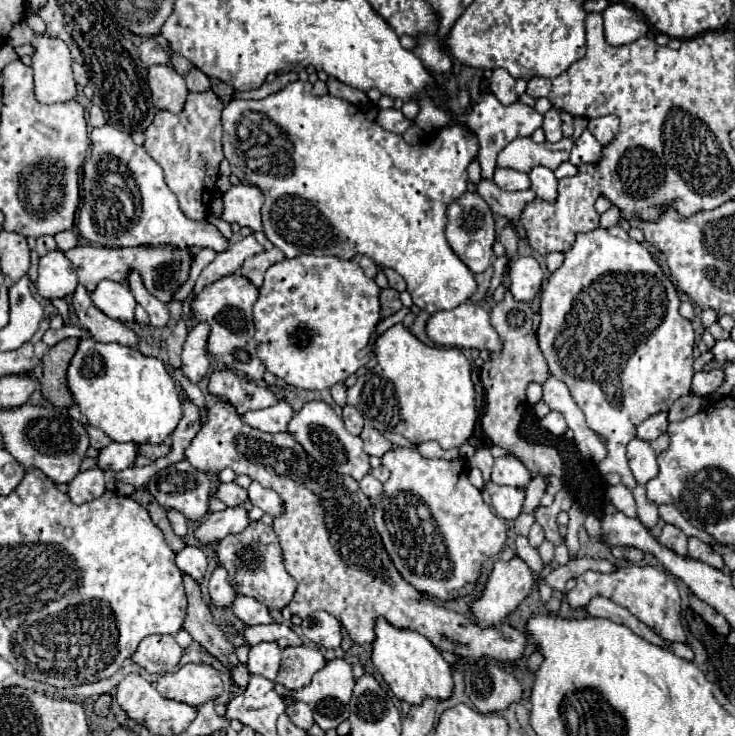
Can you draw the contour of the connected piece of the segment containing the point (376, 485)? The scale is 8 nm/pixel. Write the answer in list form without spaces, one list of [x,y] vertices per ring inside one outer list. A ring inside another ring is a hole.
[[[368,474],[368,476],[364,476],[364,478],[360,480],[360,490],[362,490],[370,500],[376,500],[376,498],[382,494],[382,484]]]

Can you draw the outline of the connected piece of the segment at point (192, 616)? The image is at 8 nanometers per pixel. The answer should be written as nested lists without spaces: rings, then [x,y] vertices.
[[[184,576],[184,588],[186,588],[186,596],[188,596],[188,610],[186,610],[186,618],[184,618],[184,630],[204,650],[208,650],[226,668],[230,668],[234,684],[244,690],[248,686],[250,672],[246,670],[246,666],[242,666],[238,662],[234,646],[228,642],[228,638],[224,636],[220,626],[214,624],[212,614],[210,614],[208,606],[204,604],[202,596],[200,596],[198,584],[190,576]]]

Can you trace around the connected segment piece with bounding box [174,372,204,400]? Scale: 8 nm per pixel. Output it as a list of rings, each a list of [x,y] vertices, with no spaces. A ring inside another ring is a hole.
[[[176,372],[174,374],[174,378],[182,384],[182,388],[184,388],[184,392],[186,392],[186,396],[190,398],[190,400],[204,400],[204,394],[200,392],[200,388],[196,386],[196,384],[192,384],[186,376],[182,376],[180,372]]]

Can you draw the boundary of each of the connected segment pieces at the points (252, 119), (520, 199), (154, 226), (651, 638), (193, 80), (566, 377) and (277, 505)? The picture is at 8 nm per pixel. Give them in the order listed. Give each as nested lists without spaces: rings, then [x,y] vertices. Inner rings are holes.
[[[290,82],[284,90],[280,90],[278,94],[270,94],[262,100],[232,100],[226,104],[226,108],[222,110],[222,128],[224,128],[224,136],[222,136],[222,146],[224,146],[224,156],[232,166],[232,172],[240,178],[240,182],[246,184],[254,184],[262,190],[262,194],[266,196],[266,202],[262,206],[262,226],[264,226],[264,234],[268,238],[268,242],[272,242],[278,250],[284,252],[286,258],[296,258],[302,254],[314,254],[314,256],[338,256],[342,260],[350,260],[356,252],[358,254],[366,254],[370,256],[380,268],[392,268],[396,270],[404,280],[406,280],[406,290],[412,294],[412,302],[428,312],[434,314],[438,310],[450,310],[456,308],[464,302],[470,302],[470,298],[476,294],[478,284],[476,278],[472,274],[472,270],[454,254],[454,250],[450,248],[450,244],[444,238],[444,226],[446,226],[446,206],[456,200],[460,194],[466,192],[466,184],[468,184],[468,174],[466,168],[468,164],[478,156],[478,140],[474,134],[466,134],[466,130],[462,128],[444,128],[438,130],[436,134],[432,134],[426,144],[420,142],[416,146],[410,146],[404,142],[404,138],[400,134],[394,132],[386,132],[378,122],[368,120],[366,114],[338,98],[332,94],[326,96],[314,96],[312,94],[312,84],[310,82]],[[288,140],[292,142],[292,154],[288,160]]]
[[[480,178],[480,182],[476,184],[476,192],[490,204],[494,214],[502,214],[508,220],[518,222],[522,208],[536,198],[536,194],[532,190],[524,190],[524,192],[508,192],[502,190],[494,184],[494,180],[488,178]]]
[[[102,126],[94,128],[90,132],[92,140],[92,154],[84,162],[84,178],[82,178],[82,202],[78,210],[78,234],[86,238],[88,242],[96,246],[106,248],[126,248],[126,246],[200,246],[200,248],[212,248],[216,252],[224,252],[228,248],[228,242],[222,238],[222,234],[212,226],[208,220],[188,220],[180,208],[176,196],[170,192],[170,188],[164,182],[162,168],[148,156],[148,152],[142,146],[136,146],[130,134],[116,130],[114,126]]]
[[[596,596],[588,602],[586,606],[586,614],[588,616],[600,616],[600,618],[608,618],[612,622],[618,622],[618,624],[624,624],[628,628],[632,628],[632,632],[636,632],[638,636],[646,638],[648,642],[652,644],[658,644],[658,646],[666,646],[664,640],[660,640],[646,624],[642,624],[628,608],[608,600],[608,598],[602,598],[602,596]]]
[[[192,68],[186,76],[186,84],[188,84],[188,90],[190,92],[206,92],[212,88],[210,84],[210,78],[202,72],[198,72],[198,68]]]
[[[618,226],[616,228],[594,228],[590,232],[576,234],[576,242],[572,244],[570,250],[564,252],[564,264],[556,272],[552,272],[552,276],[548,278],[548,282],[546,282],[546,286],[542,290],[542,302],[540,302],[540,316],[542,316],[542,320],[540,320],[540,326],[536,330],[540,350],[542,350],[548,366],[550,366],[552,376],[562,380],[570,388],[570,394],[574,396],[574,402],[582,408],[582,412],[586,416],[588,428],[604,438],[608,456],[602,462],[598,462],[600,472],[602,474],[610,474],[610,472],[618,474],[622,484],[626,488],[630,488],[630,490],[636,488],[636,480],[634,480],[634,476],[632,476],[632,472],[630,472],[630,468],[626,464],[626,446],[636,436],[636,426],[642,424],[646,418],[658,414],[658,412],[670,410],[670,406],[674,404],[676,398],[680,398],[680,396],[690,392],[690,382],[692,382],[692,376],[694,376],[694,328],[692,328],[690,320],[686,320],[678,312],[678,308],[680,308],[680,296],[678,296],[676,286],[662,272],[662,268],[652,258],[648,248],[644,244],[632,240],[628,236],[628,232],[618,228]]]
[[[258,482],[250,484],[250,488],[248,488],[248,500],[252,502],[252,506],[262,508],[270,516],[276,516],[278,512],[282,512],[282,500],[280,500],[280,496],[274,490],[260,486]]]

